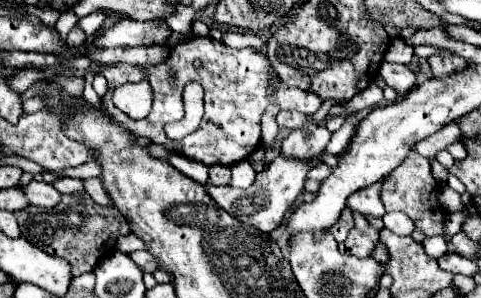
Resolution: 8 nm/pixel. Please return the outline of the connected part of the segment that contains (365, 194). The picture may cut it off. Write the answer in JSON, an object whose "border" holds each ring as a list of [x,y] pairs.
{"border":[[[375,183],[373,187],[365,187],[361,191],[357,191],[353,197],[349,197],[349,207],[353,211],[359,211],[363,215],[371,215],[371,217],[383,217],[385,209],[383,203],[379,199],[379,187],[381,183]]]}

